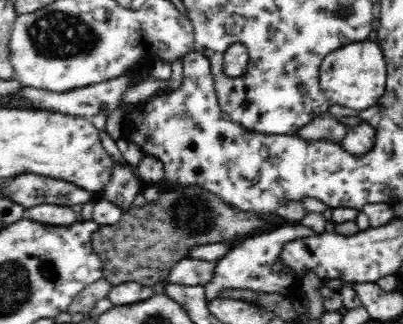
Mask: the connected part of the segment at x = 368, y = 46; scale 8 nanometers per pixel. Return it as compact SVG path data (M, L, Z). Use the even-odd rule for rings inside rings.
M367 39L327 54L319 70L319 81L332 105L339 104L361 111L378 104L379 98L385 94L387 74L387 62L381 46Z

